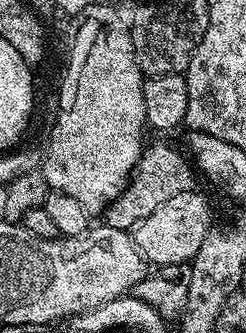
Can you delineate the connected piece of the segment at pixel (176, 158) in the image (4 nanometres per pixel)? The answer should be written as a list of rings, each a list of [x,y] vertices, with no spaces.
[[[145,145],[138,164],[132,169],[132,177],[128,179],[128,186],[103,211],[103,221],[110,228],[118,228],[125,232],[131,231],[137,222],[150,216],[154,208],[166,204],[170,196],[178,196],[182,192],[193,189],[193,163],[183,153],[181,154],[170,146]]]

